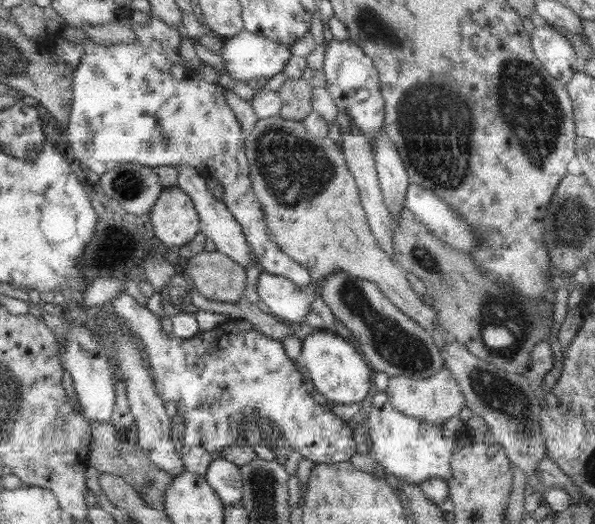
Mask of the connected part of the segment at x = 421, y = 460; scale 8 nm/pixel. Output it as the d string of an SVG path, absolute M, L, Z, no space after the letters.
M378 392L371 401L371 412L365 421L370 454L387 478L420 485L425 480L449 480L453 476L452 456L459 437L445 438L441 425L419 420L398 412L389 402L387 392Z

